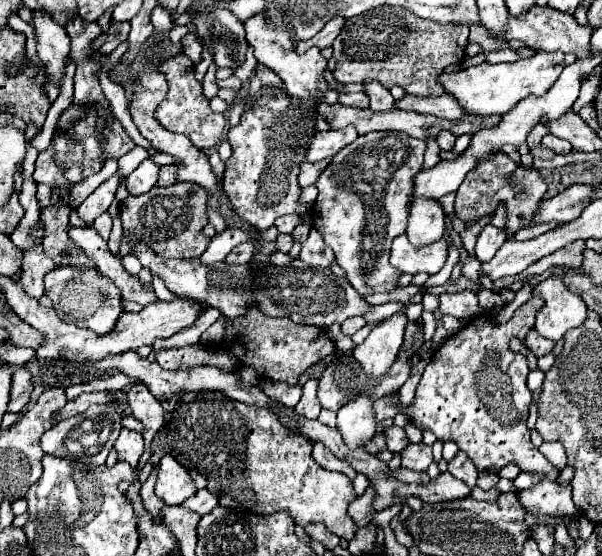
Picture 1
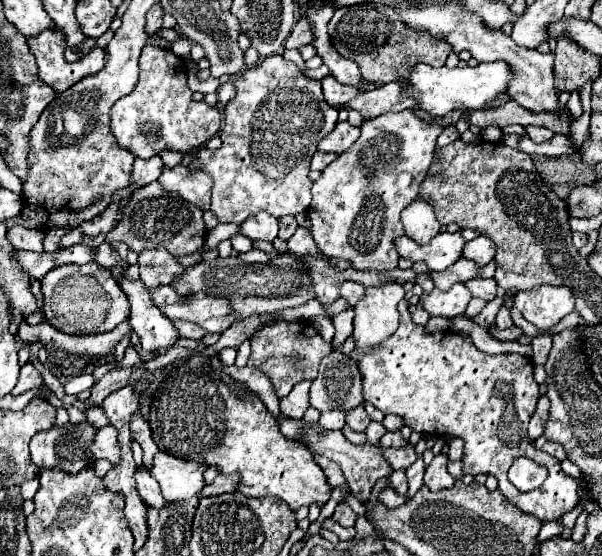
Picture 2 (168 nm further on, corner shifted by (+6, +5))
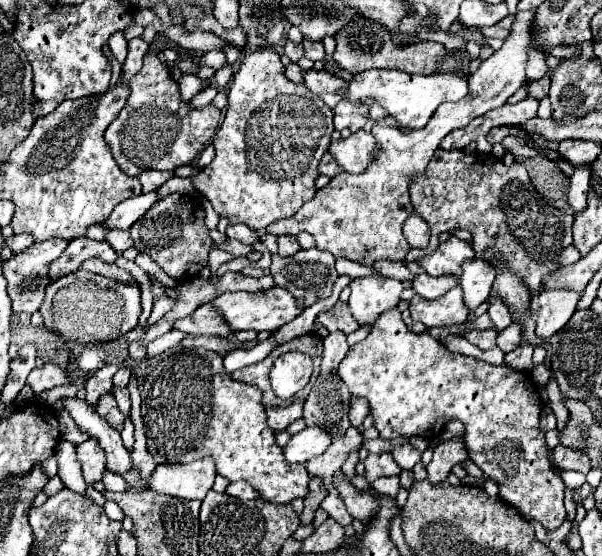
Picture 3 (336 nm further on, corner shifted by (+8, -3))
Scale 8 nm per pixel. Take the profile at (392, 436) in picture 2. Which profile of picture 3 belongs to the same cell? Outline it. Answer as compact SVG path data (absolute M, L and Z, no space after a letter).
M404 444L404 446L394 448L394 450L392 450L392 456L394 456L394 460L398 462L398 466L404 468L404 470L414 468L414 466L420 462L420 458L422 458L422 454L420 454L416 448L412 448L410 444Z

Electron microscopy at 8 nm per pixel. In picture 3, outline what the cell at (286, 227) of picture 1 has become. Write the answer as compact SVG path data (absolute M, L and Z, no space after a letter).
M230 224L228 230L226 230L226 236L228 236L228 238L236 238L236 240L240 240L242 244L254 244L254 242L258 242L256 230L248 228L246 224L236 224L236 226Z

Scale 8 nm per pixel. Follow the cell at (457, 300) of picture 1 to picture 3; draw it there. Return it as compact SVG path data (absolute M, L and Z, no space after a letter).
M456 286L448 290L444 296L436 300L426 300L422 296L414 296L410 300L410 316L422 324L430 326L454 326L462 324L468 318L468 308L462 304L462 288Z

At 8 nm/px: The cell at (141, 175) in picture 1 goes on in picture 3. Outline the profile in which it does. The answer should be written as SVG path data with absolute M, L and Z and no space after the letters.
M148 170L148 172L142 172L138 178L140 178L140 184L142 184L142 192L152 192L152 190L158 190L172 176L174 176L174 172Z

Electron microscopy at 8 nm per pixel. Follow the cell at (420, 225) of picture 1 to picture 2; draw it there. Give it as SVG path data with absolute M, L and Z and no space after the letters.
M416 198L410 206L406 206L406 210L402 212L402 224L404 234L418 244L428 244L440 232L434 210L424 198Z

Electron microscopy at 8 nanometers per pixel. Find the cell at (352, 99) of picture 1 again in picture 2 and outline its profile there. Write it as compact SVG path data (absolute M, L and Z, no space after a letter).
M326 76L322 80L322 88L324 88L324 100L338 108L338 106L346 106L352 98L356 98L360 92L358 88L350 88L350 86L344 86L340 82L336 82L332 76Z

